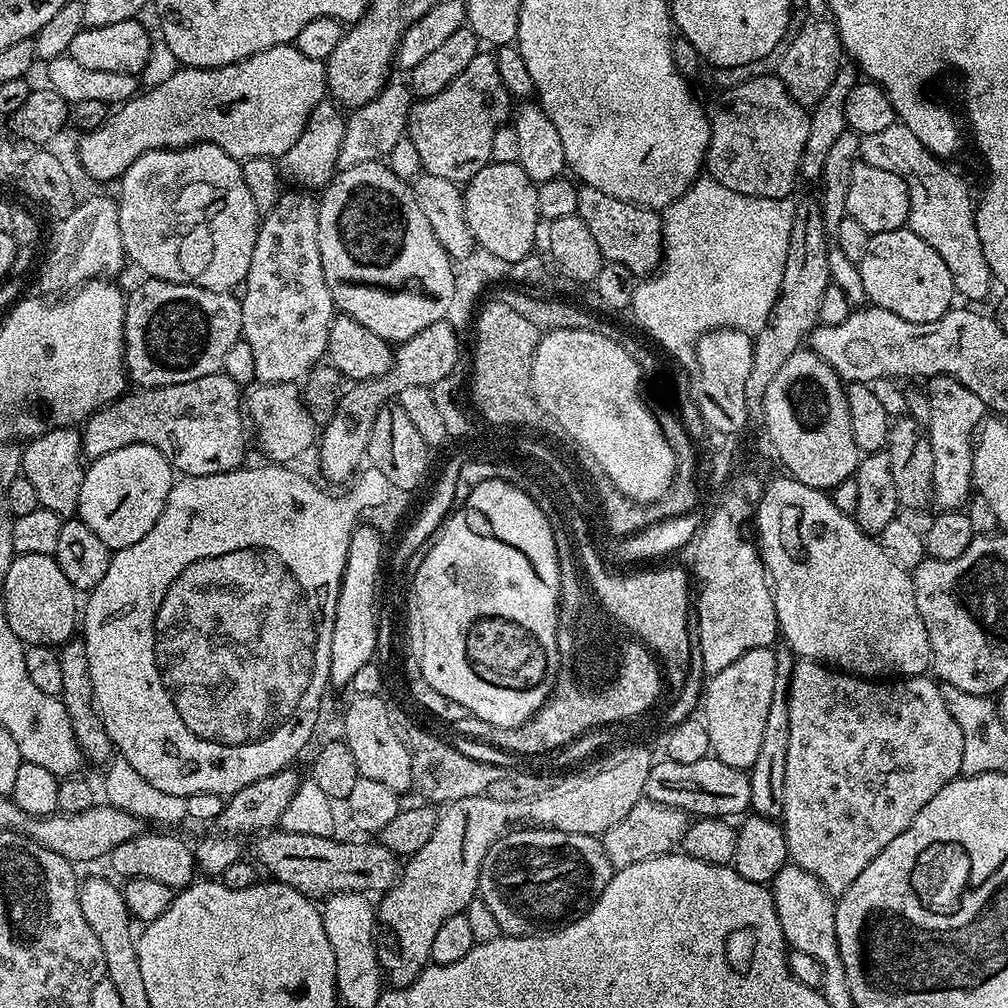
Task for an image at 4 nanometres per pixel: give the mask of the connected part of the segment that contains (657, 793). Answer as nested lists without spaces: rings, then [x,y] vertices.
[[[709,754],[702,762],[670,762],[661,759],[653,763],[644,787],[645,797],[666,806],[674,806],[696,818],[743,817],[751,809],[750,782],[745,769],[726,766],[726,762]]]

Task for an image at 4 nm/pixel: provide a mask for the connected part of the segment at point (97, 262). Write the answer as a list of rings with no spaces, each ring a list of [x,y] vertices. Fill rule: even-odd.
[[[92,196],[89,200],[81,199],[75,210],[59,221],[60,229],[56,232],[56,241],[40,268],[40,288],[44,292],[56,292],[52,294],[71,294],[78,288],[83,288],[91,280],[101,278],[116,278],[126,265],[124,243],[122,242],[122,230],[120,229],[120,209],[117,201],[108,196]]]

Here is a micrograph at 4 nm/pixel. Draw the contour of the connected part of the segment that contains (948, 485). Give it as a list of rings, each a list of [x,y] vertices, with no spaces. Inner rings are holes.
[[[934,376],[927,381],[930,420],[926,427],[928,441],[934,454],[932,498],[940,510],[960,510],[967,505],[974,492],[972,483],[972,445],[978,425],[985,419],[982,398],[974,394],[953,376]]]

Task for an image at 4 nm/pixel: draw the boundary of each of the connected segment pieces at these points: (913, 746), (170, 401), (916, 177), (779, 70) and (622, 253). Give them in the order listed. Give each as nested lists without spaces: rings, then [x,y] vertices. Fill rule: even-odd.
[[[797,659],[792,665],[792,687],[788,689],[788,705],[790,706],[790,746],[786,750],[786,802],[782,827],[786,834],[788,858],[802,870],[814,874],[818,882],[828,891],[828,895],[839,898],[843,892],[850,890],[850,882],[902,834],[918,818],[918,810],[942,790],[957,776],[961,775],[962,766],[962,730],[958,730],[958,722],[954,722],[954,714],[946,710],[946,702],[940,693],[940,684],[931,675],[906,676],[893,679],[891,682],[877,682],[872,678],[853,676],[851,672],[839,671],[818,660]]]
[[[223,371],[214,374],[206,374],[194,382],[178,382],[174,386],[162,386],[161,388],[140,388],[132,390],[123,396],[119,396],[112,404],[107,404],[105,408],[99,408],[94,415],[84,421],[82,425],[82,452],[85,457],[95,458],[105,456],[114,450],[122,450],[122,446],[134,446],[135,444],[149,444],[154,446],[167,459],[177,473],[184,476],[205,476],[206,474],[218,474],[219,472],[231,472],[234,468],[239,468],[245,463],[244,460],[244,428],[246,432],[246,412],[242,407],[242,388],[236,384]]]
[[[895,122],[878,133],[863,137],[860,141],[860,160],[870,166],[878,166],[878,170],[890,170],[898,174],[906,182],[910,194],[910,210],[908,211],[908,222],[906,227],[922,242],[934,246],[934,250],[946,262],[946,266],[952,275],[952,286],[957,293],[960,292],[968,300],[984,300],[988,291],[994,288],[994,277],[990,266],[986,262],[986,254],[982,254],[982,242],[978,238],[976,229],[976,213],[974,207],[960,198],[958,186],[952,183],[949,171],[943,170],[942,160],[926,150],[922,142],[902,122]]]
[[[812,18],[809,21],[809,24],[804,24],[797,30],[796,37],[794,32],[791,39],[783,45],[779,53],[780,65],[774,68],[775,75],[780,77],[794,102],[798,102],[806,110],[811,110],[824,97],[826,90],[830,90],[830,82],[834,82],[845,55],[844,47],[840,44],[840,35],[831,19]]]
[[[586,184],[578,187],[576,215],[586,222],[590,234],[594,234],[598,250],[602,250],[607,263],[621,264],[636,278],[647,277],[659,269],[664,259],[664,225],[659,211],[610,198],[610,194],[602,194],[602,190]]]

